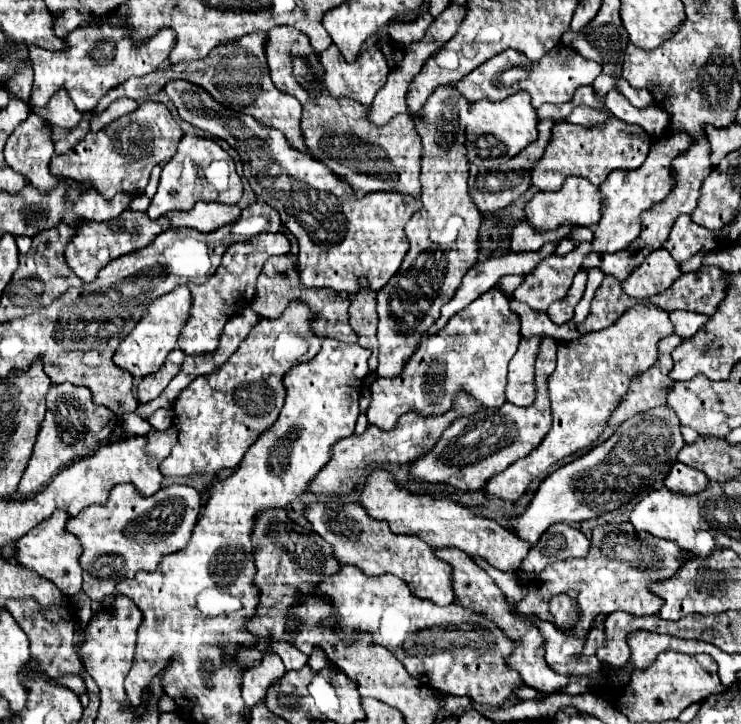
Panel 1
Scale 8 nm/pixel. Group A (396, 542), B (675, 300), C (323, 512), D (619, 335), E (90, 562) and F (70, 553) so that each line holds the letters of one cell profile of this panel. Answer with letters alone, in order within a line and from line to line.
A C
B
D
E
F

